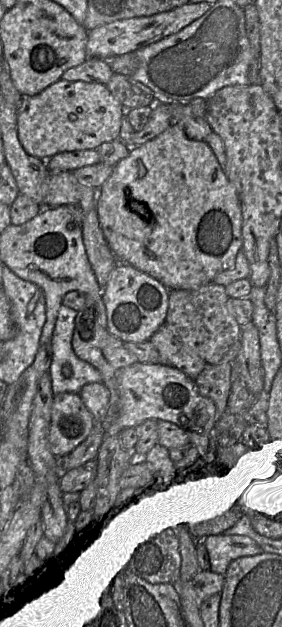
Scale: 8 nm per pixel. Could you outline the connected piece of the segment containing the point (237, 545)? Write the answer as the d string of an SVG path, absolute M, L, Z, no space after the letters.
M228 530L220 534L207 535L204 538L204 545L208 552L211 570L223 576L233 560L264 552L252 538L228 534Z

